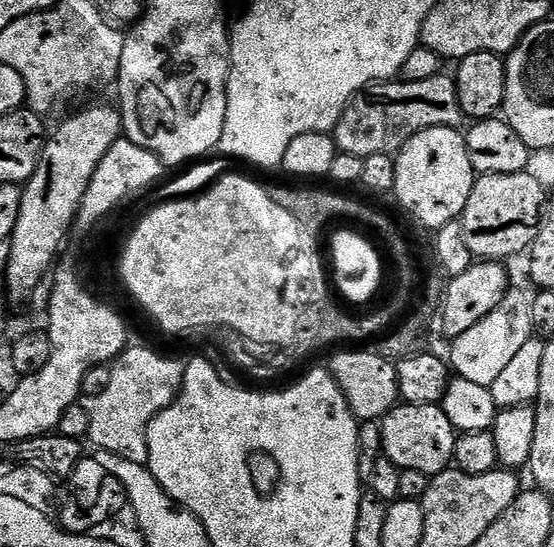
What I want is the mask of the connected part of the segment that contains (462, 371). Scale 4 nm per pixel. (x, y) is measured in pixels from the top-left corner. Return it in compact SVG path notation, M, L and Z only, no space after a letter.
M515 288L508 289L502 305L489 312L485 320L473 324L469 332L465 332L450 343L449 365L458 377L473 380L473 384L481 384L489 388L512 362L513 356L517 355L525 342L532 337L531 315L525 312L525 298L523 302L521 291Z

